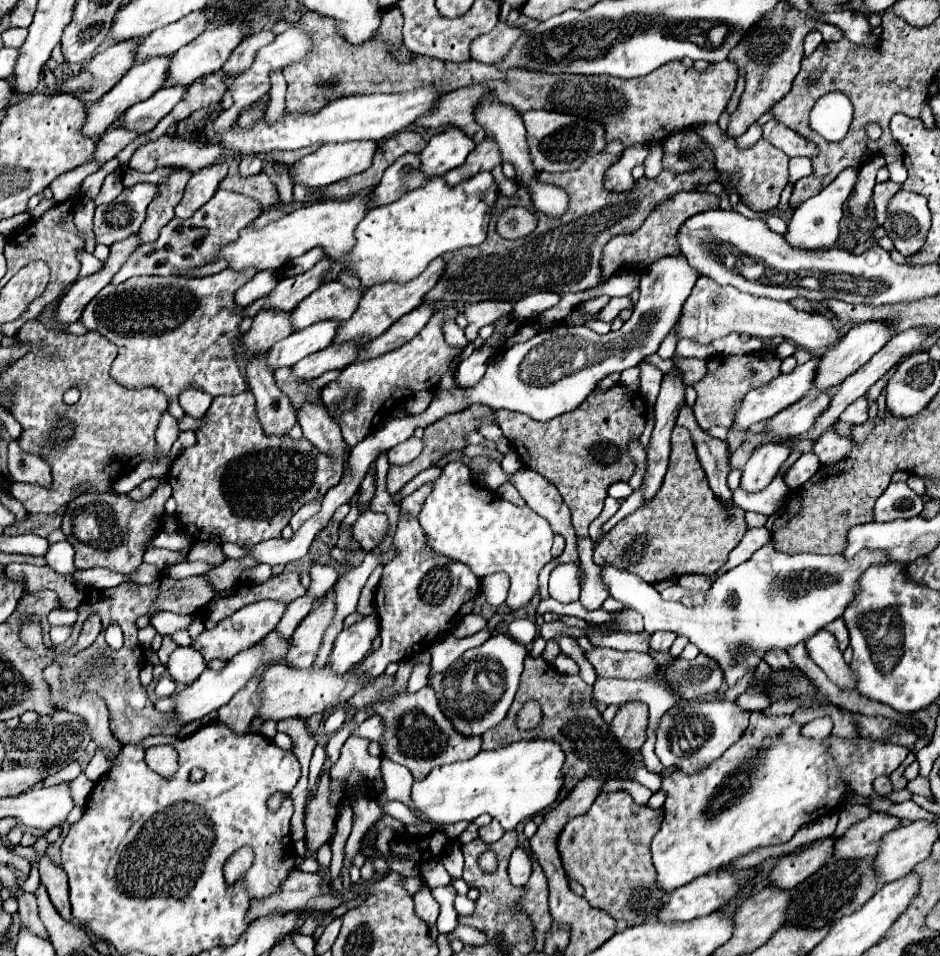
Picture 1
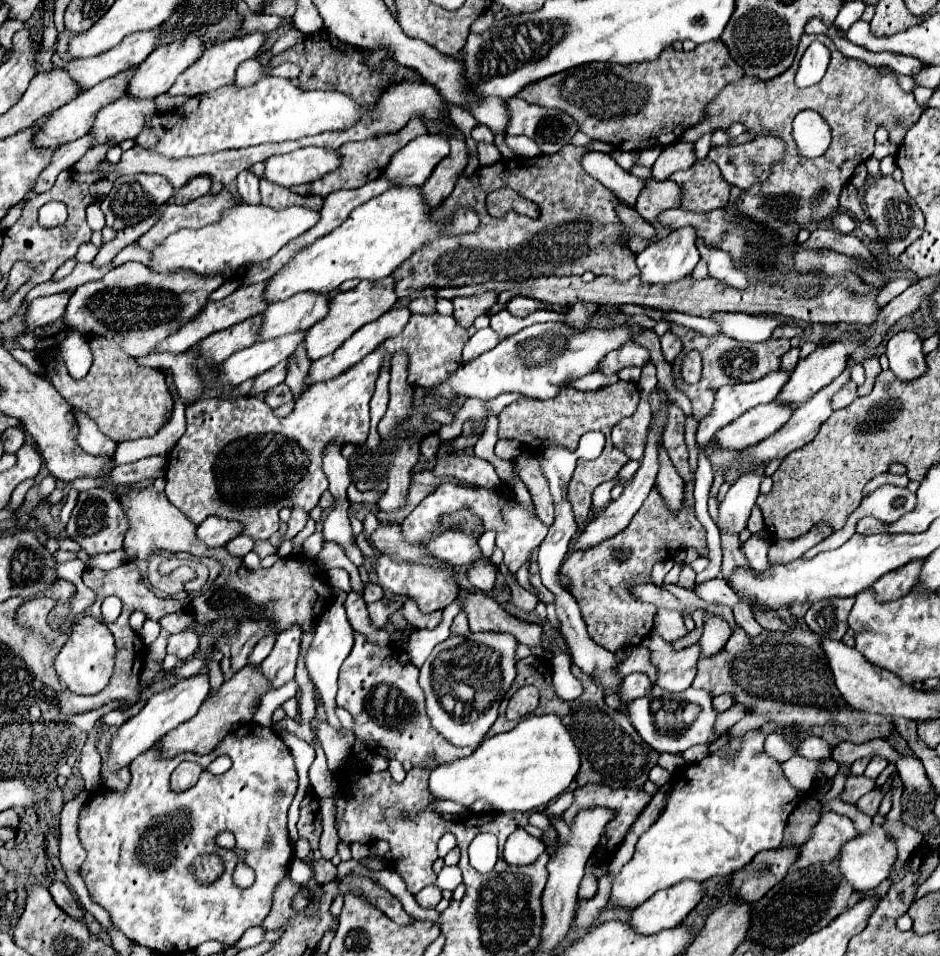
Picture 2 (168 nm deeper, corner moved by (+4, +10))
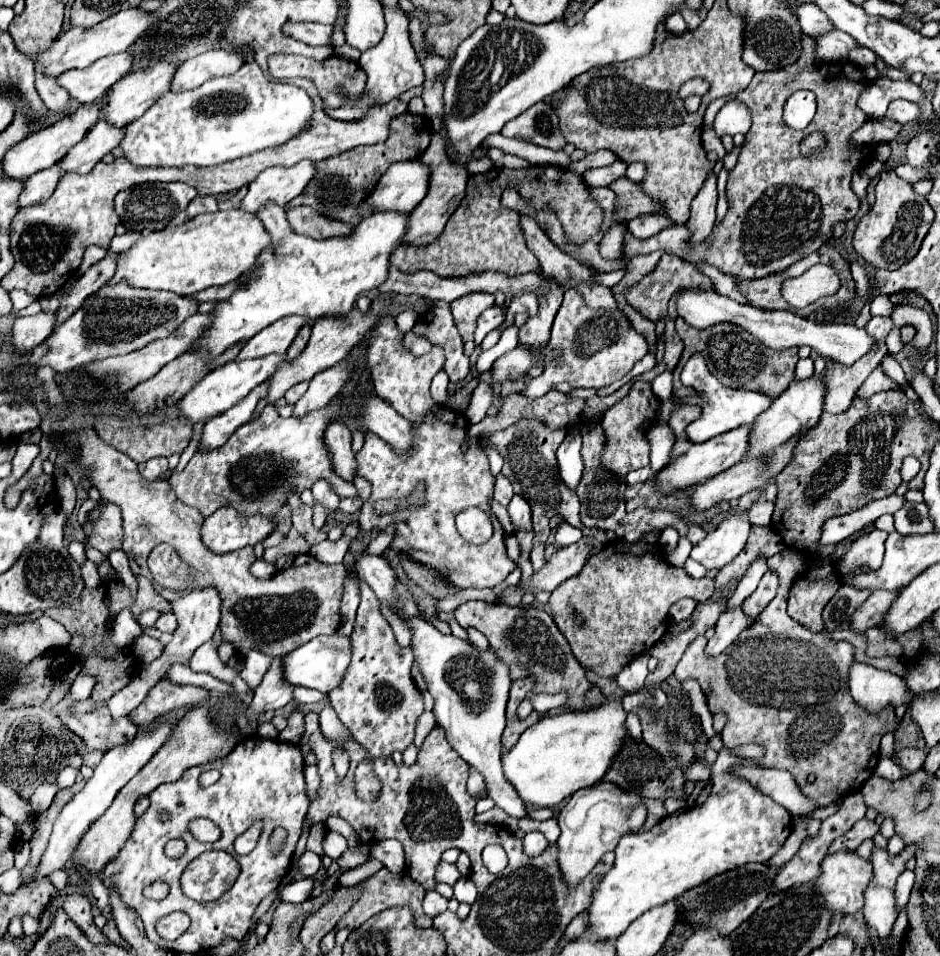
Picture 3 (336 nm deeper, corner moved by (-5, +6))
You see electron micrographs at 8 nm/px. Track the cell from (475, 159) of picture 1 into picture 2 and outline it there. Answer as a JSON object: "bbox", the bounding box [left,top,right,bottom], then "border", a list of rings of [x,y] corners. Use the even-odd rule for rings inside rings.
{"bbox":[422,138,468,208],"border":[[[452,138],[450,140],[450,154],[434,168],[432,176],[422,186],[422,196],[428,200],[432,208],[440,206],[442,200],[454,190],[454,184],[458,182],[460,174],[464,172],[468,164],[468,150],[464,146],[464,140]]]}

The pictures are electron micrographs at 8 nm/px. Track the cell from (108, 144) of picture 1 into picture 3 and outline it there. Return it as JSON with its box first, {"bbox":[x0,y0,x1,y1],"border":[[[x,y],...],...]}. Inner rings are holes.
{"bbox":[17,164,63,208],"border":[[[57,164],[53,168],[33,174],[29,180],[23,182],[23,192],[17,198],[17,206],[23,208],[23,206],[45,202],[53,194],[61,176],[63,176],[63,172],[61,172],[61,168],[57,168]]]}

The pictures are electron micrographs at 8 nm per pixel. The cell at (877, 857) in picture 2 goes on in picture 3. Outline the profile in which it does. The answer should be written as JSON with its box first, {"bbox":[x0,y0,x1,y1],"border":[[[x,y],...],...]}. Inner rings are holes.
{"bbox":[813,852,873,914],"border":[[[837,852],[821,862],[821,876],[813,880],[813,888],[825,900],[825,908],[835,914],[851,914],[863,908],[863,892],[873,878],[873,866],[855,852]]]}

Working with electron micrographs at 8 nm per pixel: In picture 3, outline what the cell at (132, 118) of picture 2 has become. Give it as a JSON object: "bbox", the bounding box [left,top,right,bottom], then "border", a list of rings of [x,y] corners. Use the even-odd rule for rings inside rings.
{"bbox":[61,120,125,174],"border":[[[99,120],[87,132],[87,136],[79,144],[75,144],[67,152],[67,156],[61,158],[61,170],[65,174],[87,174],[105,154],[117,148],[117,144],[121,144],[121,136],[125,136],[123,128],[113,128],[111,124],[105,124],[105,120]]]}

